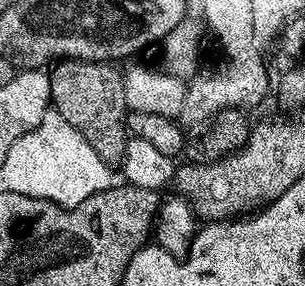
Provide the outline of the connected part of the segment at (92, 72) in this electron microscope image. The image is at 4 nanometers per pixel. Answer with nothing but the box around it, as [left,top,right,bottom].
[49,61,131,167]

